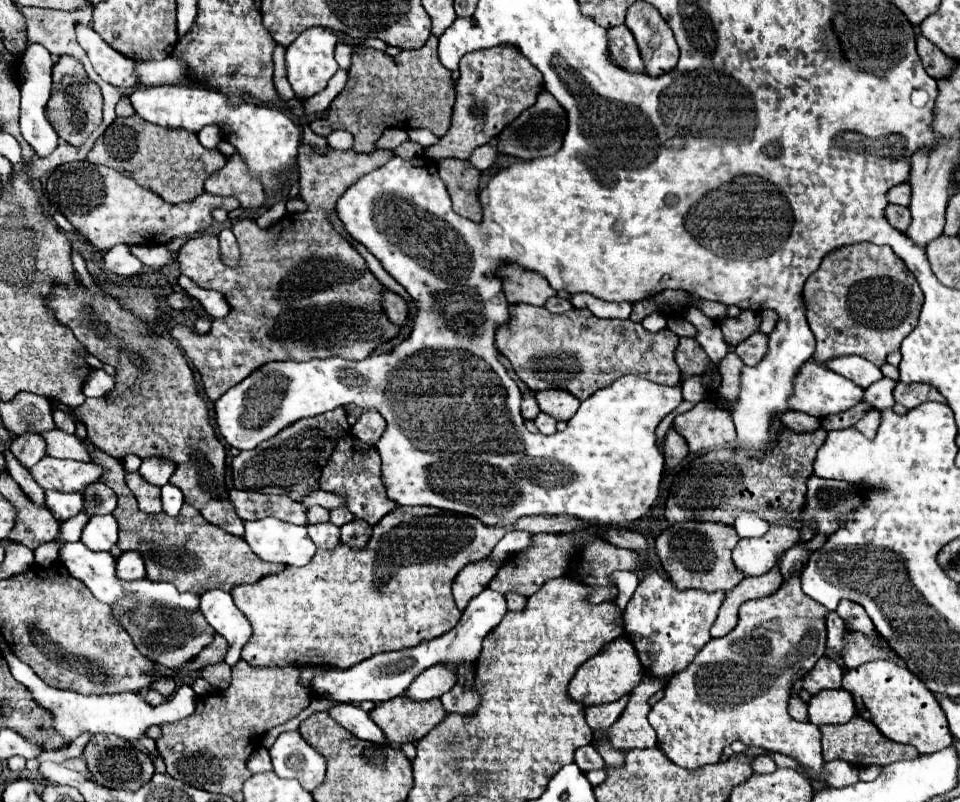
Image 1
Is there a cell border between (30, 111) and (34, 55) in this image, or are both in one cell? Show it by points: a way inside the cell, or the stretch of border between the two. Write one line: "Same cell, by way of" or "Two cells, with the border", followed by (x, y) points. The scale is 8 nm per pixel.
Same cell, by way of (36, 83)

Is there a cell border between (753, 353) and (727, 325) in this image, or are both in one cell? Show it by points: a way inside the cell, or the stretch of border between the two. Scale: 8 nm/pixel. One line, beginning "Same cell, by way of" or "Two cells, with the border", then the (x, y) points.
Two cells, with the border (735, 349), (737, 347), (737, 344), (740, 344), (743, 340), (746, 340), (755, 332), (760, 331)

